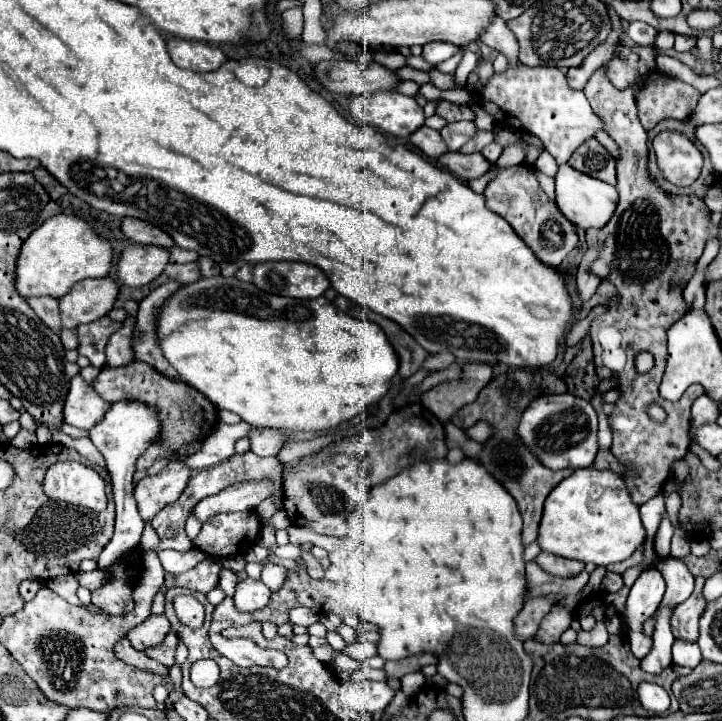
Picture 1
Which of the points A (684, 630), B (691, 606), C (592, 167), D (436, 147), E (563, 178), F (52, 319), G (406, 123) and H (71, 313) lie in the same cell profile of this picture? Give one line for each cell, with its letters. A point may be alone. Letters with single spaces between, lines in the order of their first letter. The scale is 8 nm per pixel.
A B
C
D
E
F
G
H

